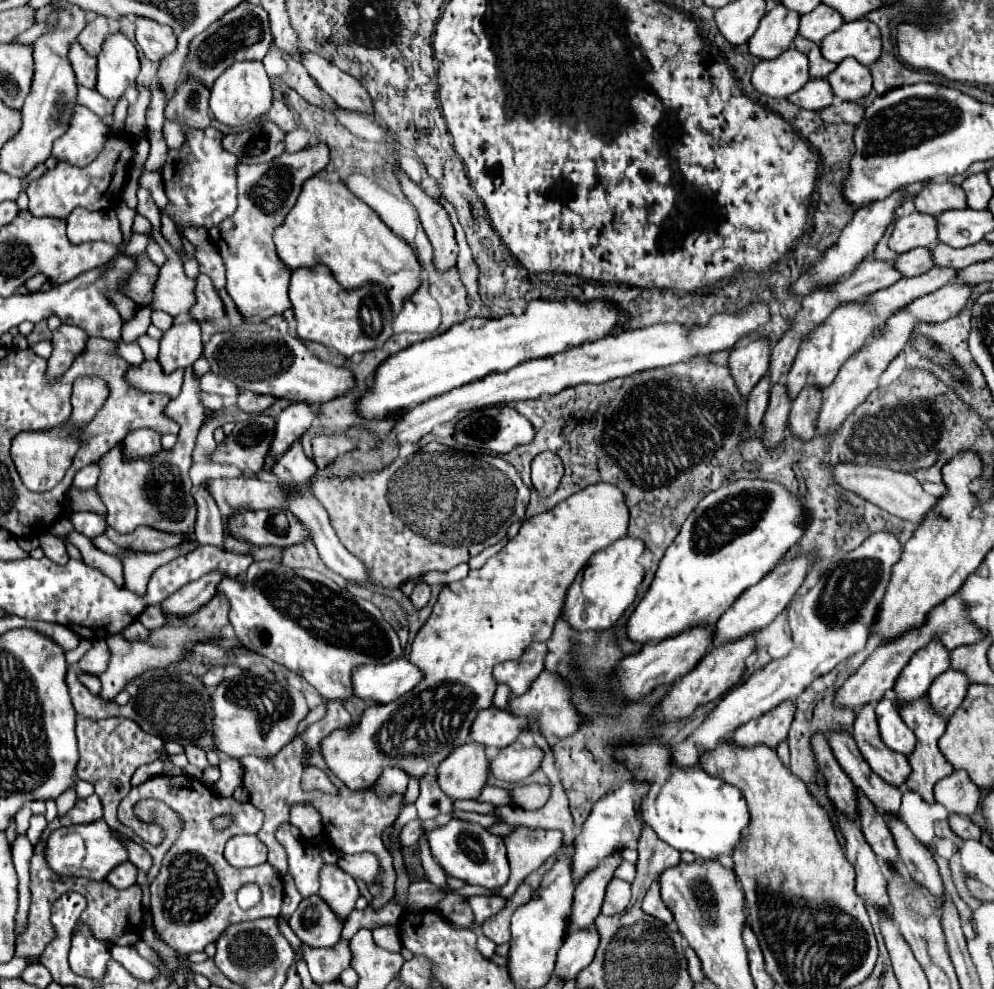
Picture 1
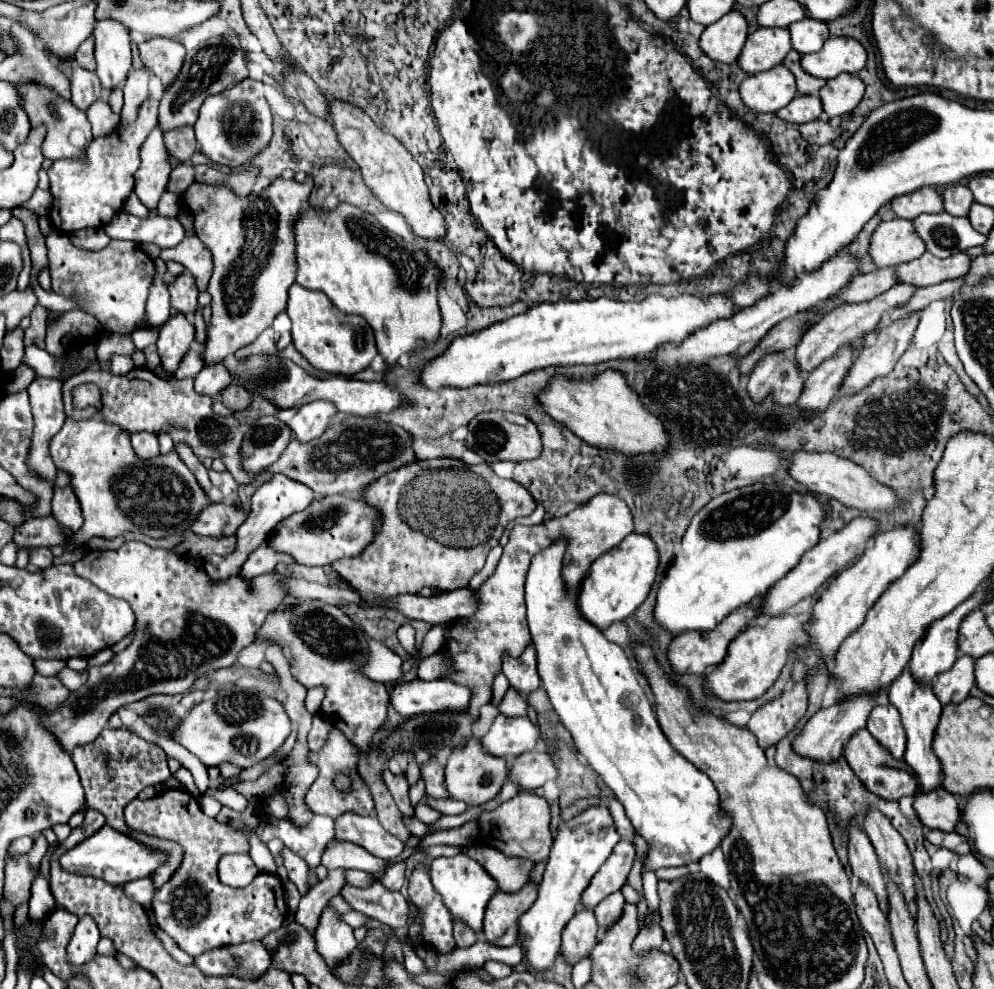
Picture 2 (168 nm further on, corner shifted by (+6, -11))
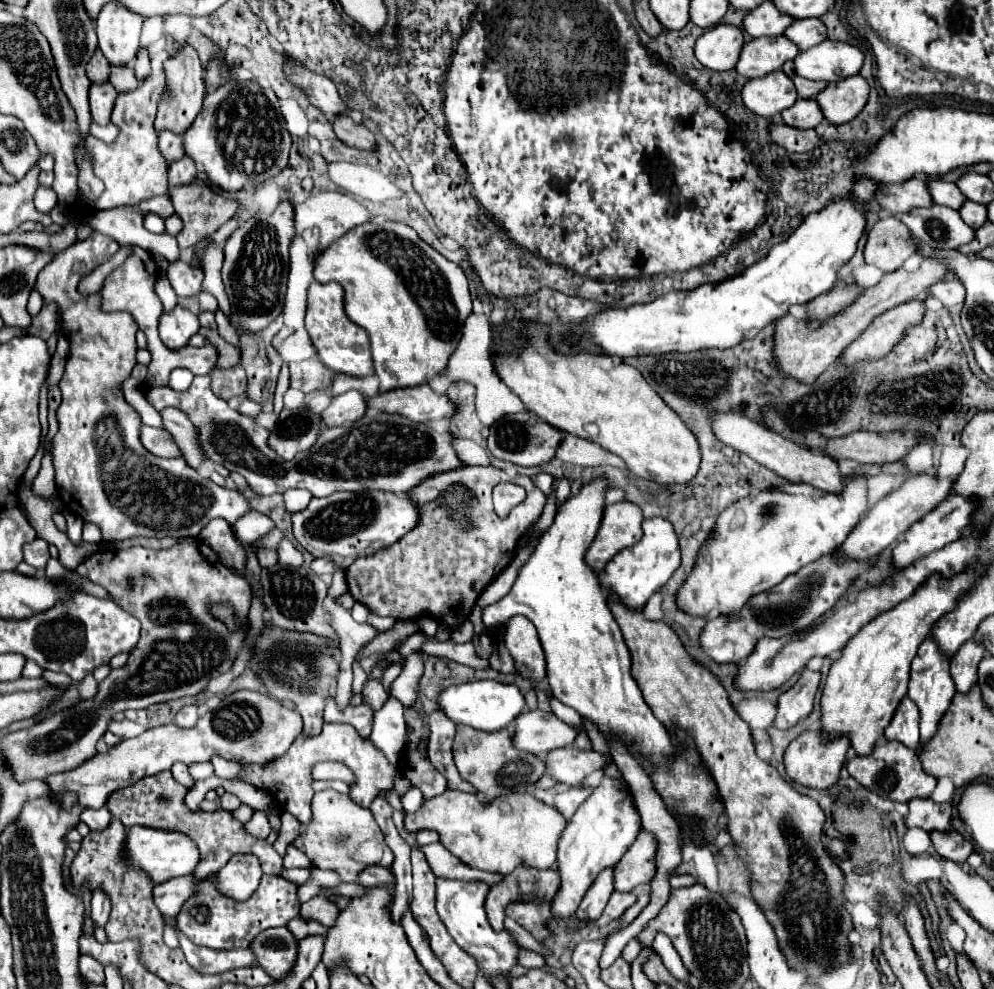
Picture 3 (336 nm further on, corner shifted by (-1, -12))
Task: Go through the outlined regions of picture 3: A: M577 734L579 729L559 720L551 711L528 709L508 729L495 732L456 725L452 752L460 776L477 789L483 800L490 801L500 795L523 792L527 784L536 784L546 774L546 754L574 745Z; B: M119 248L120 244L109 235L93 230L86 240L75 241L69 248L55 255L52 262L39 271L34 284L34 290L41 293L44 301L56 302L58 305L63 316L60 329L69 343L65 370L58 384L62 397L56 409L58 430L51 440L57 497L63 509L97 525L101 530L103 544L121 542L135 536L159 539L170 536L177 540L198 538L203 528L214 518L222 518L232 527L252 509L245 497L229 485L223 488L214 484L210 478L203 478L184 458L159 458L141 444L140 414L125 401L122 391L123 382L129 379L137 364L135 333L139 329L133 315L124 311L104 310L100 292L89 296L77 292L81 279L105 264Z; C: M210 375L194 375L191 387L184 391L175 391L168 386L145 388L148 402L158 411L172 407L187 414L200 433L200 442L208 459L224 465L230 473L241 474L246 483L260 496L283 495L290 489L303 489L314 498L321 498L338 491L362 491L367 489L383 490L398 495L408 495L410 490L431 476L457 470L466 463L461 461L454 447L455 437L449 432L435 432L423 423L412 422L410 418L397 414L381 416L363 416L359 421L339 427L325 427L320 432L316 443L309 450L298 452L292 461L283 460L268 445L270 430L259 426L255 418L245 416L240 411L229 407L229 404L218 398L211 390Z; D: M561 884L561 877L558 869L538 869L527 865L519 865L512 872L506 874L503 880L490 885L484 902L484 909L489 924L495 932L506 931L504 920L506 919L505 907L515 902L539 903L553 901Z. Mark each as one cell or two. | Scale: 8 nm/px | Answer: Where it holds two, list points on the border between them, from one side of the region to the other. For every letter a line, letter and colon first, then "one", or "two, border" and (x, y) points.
A: two, border (509, 728), (512, 743), (518, 749), (544, 756)
B: one
C: one
D: one

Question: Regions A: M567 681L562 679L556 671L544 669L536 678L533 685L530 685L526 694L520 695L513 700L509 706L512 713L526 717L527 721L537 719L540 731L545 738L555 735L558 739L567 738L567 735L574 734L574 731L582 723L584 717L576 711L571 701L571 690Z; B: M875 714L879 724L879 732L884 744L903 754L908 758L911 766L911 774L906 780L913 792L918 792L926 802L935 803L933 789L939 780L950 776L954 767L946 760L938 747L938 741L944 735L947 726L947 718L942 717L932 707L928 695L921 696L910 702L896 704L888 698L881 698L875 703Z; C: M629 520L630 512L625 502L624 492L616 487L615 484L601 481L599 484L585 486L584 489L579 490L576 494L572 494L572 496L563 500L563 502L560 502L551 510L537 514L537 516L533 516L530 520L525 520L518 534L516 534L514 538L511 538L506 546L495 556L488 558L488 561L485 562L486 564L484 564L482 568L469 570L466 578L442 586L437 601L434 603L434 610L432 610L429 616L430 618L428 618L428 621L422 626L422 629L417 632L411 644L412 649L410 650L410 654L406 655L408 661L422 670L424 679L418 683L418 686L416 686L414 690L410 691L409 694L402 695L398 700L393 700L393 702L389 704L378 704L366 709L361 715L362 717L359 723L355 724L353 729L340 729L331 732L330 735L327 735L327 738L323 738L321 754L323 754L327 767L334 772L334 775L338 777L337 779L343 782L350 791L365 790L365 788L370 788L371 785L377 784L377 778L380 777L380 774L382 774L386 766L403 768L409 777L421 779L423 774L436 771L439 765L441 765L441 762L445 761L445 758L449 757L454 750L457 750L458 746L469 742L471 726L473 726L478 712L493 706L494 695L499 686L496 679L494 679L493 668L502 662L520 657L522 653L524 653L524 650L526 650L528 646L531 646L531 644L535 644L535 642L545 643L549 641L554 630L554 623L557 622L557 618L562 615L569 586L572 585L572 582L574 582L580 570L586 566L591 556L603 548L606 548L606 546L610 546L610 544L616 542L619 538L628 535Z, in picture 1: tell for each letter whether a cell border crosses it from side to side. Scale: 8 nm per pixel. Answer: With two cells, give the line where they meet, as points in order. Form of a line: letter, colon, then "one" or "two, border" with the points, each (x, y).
A: one
B: two, border (897, 704), (896, 709), (901, 719), (914, 734), (915, 744), (907, 757)
C: one

